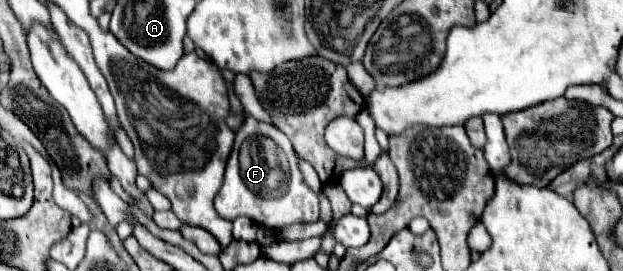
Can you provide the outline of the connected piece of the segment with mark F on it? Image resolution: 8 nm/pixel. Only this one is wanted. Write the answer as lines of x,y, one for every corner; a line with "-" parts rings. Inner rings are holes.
247,116
243,128
235,132
235,144
225,170
225,182
215,196
215,210
225,220
247,216
259,226
283,230
295,222
317,222
319,198
305,184
291,140
273,124

